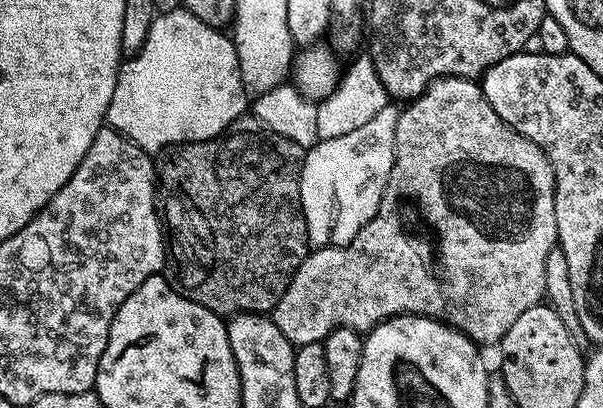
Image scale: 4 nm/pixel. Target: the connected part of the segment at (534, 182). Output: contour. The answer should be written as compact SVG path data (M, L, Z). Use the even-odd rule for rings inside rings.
M440 77L438 80L432 82L432 84L429 85L428 89L420 97L415 97L413 101L407 102L407 104L405 104L403 108L400 109L400 118L398 119L398 127L396 128L396 162L392 168L391 184L394 186L396 193L398 193L401 198L406 199L406 196L408 196L409 199L412 200L414 204L416 204L416 209L418 212L420 212L421 219L424 220L434 232L436 232L436 245L438 248L440 248L440 265L442 268L444 268L444 281L438 283L434 279L426 279L425 269L416 264L419 259L418 253L409 251L408 249L406 235L401 241L394 241L394 231L389 231L388 229L387 231L384 231L384 223L382 223L382 219L377 221L374 218L370 221L370 223L366 223L366 226L364 226L362 230L358 231L358 235L356 235L354 239L351 240L350 244L319 246L318 248L311 250L306 259L304 259L299 265L298 271L295 272L294 278L292 278L290 281L290 286L288 286L286 291L283 292L282 299L278 301L270 314L273 323L275 323L278 329L282 331L282 333L286 335L288 339L290 339L293 346L299 347L301 345L305 345L306 343L314 342L322 343L324 338L330 335L330 331L334 331L335 329L354 330L356 333L364 335L367 334L368 331L372 330L375 326L380 325L382 322L387 321L392 317L398 316L422 316L434 318L436 321L441 321L444 324L451 326L452 329L456 329L461 333L465 333L468 338L476 342L477 346L495 346L506 335L506 331L510 331L510 327L514 327L514 323L517 321L518 315L522 315L522 311L530 311L530 307L539 305L545 300L544 288L546 287L546 255L550 255L550 251L554 248L557 248L558 245L556 240L556 220L554 219L554 191L556 190L556 180L554 179L552 164L549 163L544 152L540 150L540 148L538 148L533 141L526 139L518 131L514 131L508 126L508 124L505 123L505 121L502 120L502 118L500 118L498 111L494 111L494 107L490 107L490 103L486 99L483 88L481 88L481 86L477 84L475 80L466 77Z

